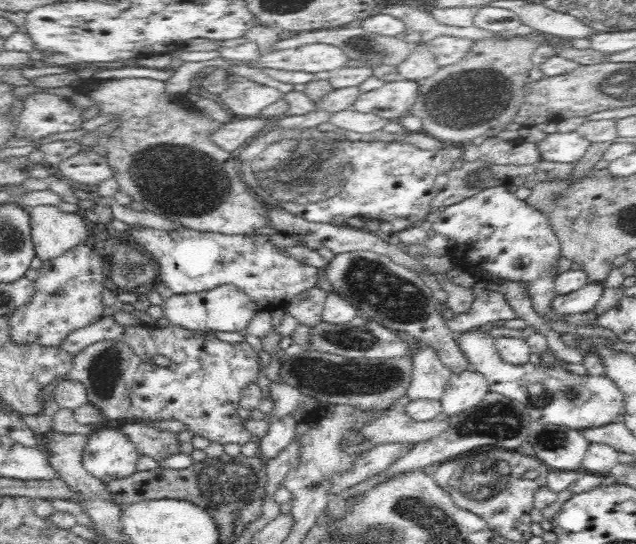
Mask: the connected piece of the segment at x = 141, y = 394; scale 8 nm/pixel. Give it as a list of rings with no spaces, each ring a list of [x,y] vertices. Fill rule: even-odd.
[[[112,314],[101,316],[97,322],[73,332],[65,338],[60,348],[69,354],[76,355],[97,342],[107,340],[125,343],[137,357],[141,360],[145,359],[135,372],[134,384],[130,392],[130,408],[126,415],[128,420],[141,424],[146,424],[148,421],[176,420],[185,424],[187,432],[206,438],[211,443],[222,445],[237,443],[241,446],[253,439],[252,434],[245,429],[237,414],[242,391],[248,385],[256,383],[261,372],[261,358],[248,343],[244,341],[241,344],[228,344],[223,340],[218,340],[212,334],[206,334],[205,331],[186,330],[171,324],[164,328],[150,327],[147,324],[122,326],[118,325]],[[154,355],[169,358],[169,366],[165,366],[165,368],[156,366],[149,360],[149,357]]]

